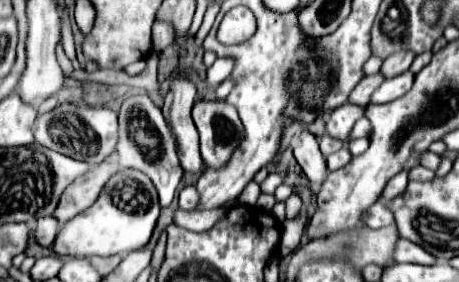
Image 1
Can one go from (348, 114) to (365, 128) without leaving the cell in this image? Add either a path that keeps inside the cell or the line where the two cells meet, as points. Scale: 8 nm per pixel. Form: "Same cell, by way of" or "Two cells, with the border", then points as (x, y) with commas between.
Two cells, with the border (350, 140), (350, 134), (352, 133), (355, 123), (361, 117), (364, 116)

